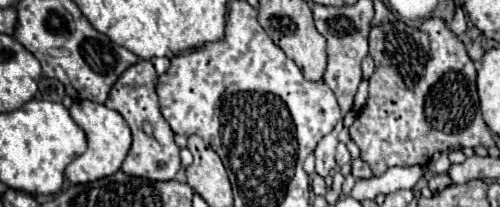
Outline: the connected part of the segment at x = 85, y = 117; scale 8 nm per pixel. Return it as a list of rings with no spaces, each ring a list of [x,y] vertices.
[[[76,100],[70,108],[70,116],[86,132],[88,148],[82,156],[78,156],[66,166],[68,180],[72,184],[84,184],[84,182],[94,182],[116,174],[130,150],[130,128],[124,122],[124,118],[116,110],[110,110],[104,104],[96,104],[88,100]]]

